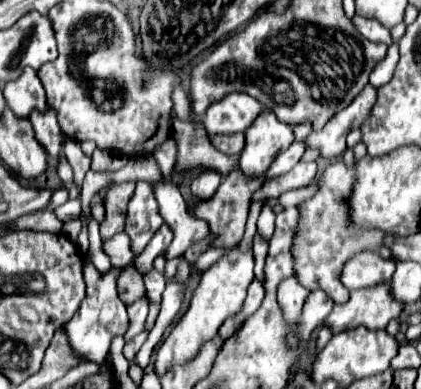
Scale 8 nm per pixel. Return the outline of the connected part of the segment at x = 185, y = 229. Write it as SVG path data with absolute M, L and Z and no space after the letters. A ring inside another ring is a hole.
M159 181L159 183L151 183L151 185L153 185L153 195L157 197L157 203L161 209L161 217L175 235L173 243L165 251L165 257L167 260L181 257L187 247L191 247L193 243L201 241L209 235L207 223L201 219L195 219L187 213L187 205L175 183Z

